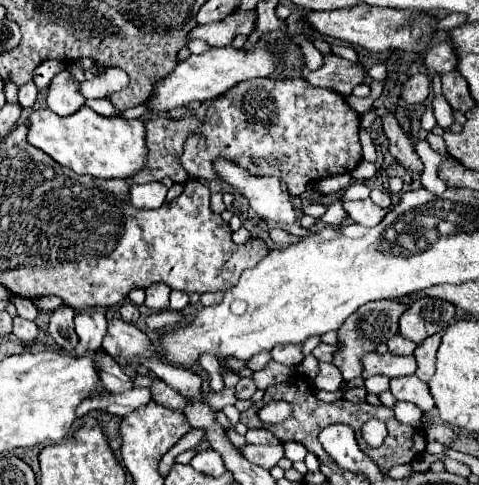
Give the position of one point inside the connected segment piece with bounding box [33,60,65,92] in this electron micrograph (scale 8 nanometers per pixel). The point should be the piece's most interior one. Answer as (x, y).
(42, 76)

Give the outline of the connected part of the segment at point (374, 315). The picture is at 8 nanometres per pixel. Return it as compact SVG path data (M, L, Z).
M377 300L377 302L369 302L365 306L361 306L361 310L357 310L357 314L351 314L345 322L345 326L341 326L339 340L337 340L337 354L333 358L333 364L341 370L345 380L353 380L357 376L361 376L363 372L363 356L377 350L377 346L381 342L387 342L389 338L393 338L399 332L399 316L407 310L407 304L401 304L397 300Z

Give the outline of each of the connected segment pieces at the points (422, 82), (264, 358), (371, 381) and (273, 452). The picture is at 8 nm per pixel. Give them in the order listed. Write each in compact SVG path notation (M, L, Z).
M415 74L403 84L403 98L409 104L421 104L429 96L431 78L427 74Z
M261 352L261 354L255 354L253 358L247 360L247 368L257 372L257 370L263 370L263 366L271 360L271 354L269 352Z
M371 376L371 378L365 380L365 388L367 388L369 394L379 396L381 392L389 390L389 378L385 378L385 376Z
M245 444L243 448L239 448L239 452L253 464L263 466L263 468L273 468L283 456L285 456L285 448L281 444L277 446L255 446L255 444Z

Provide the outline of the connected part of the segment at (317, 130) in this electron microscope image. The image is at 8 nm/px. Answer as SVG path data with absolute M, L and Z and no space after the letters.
M253 78L239 82L209 106L203 128L185 142L181 164L189 176L213 180L219 178L213 168L213 162L219 156L241 166L249 174L277 176L287 184L289 194L299 196L307 190L307 184L327 176L347 174L361 162L359 114L349 108L341 94L329 88L311 86L305 78Z

